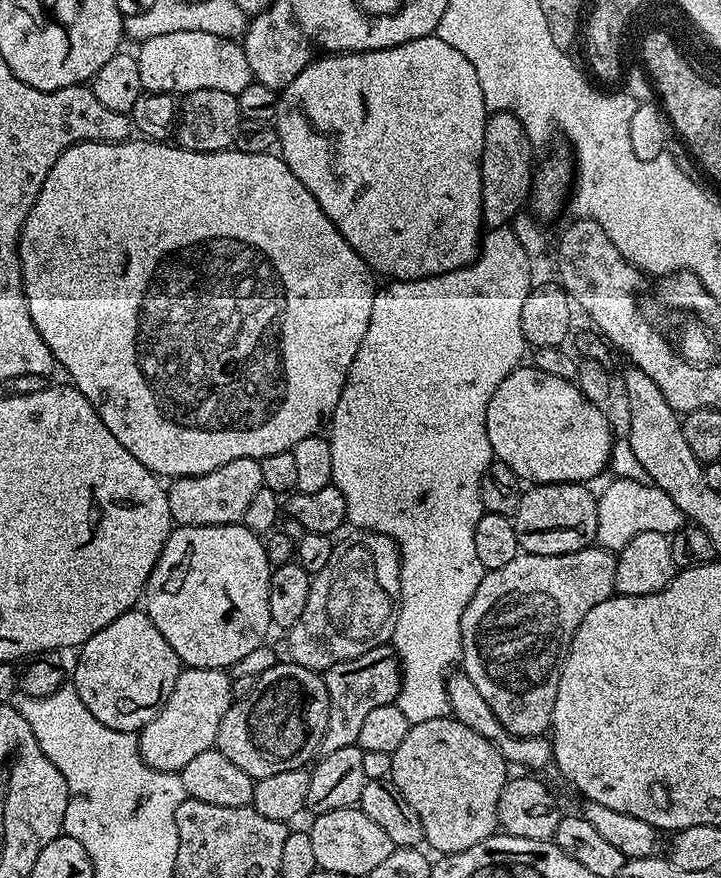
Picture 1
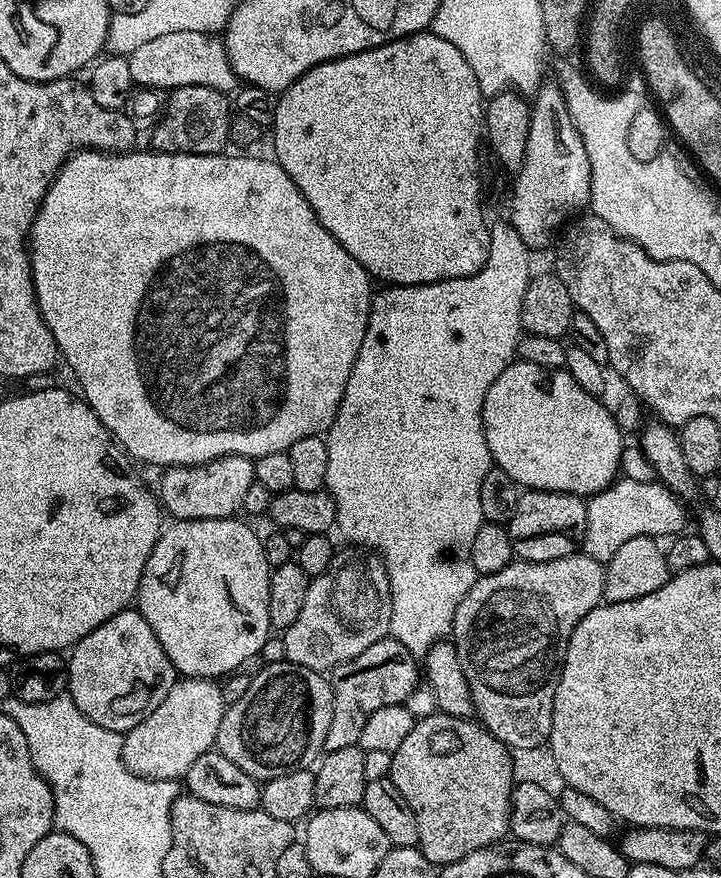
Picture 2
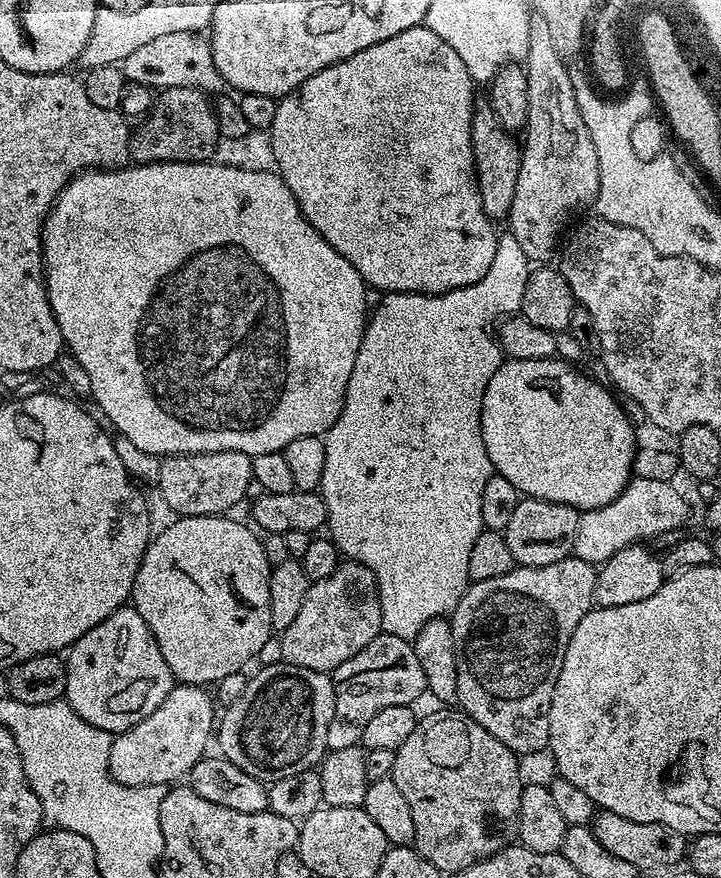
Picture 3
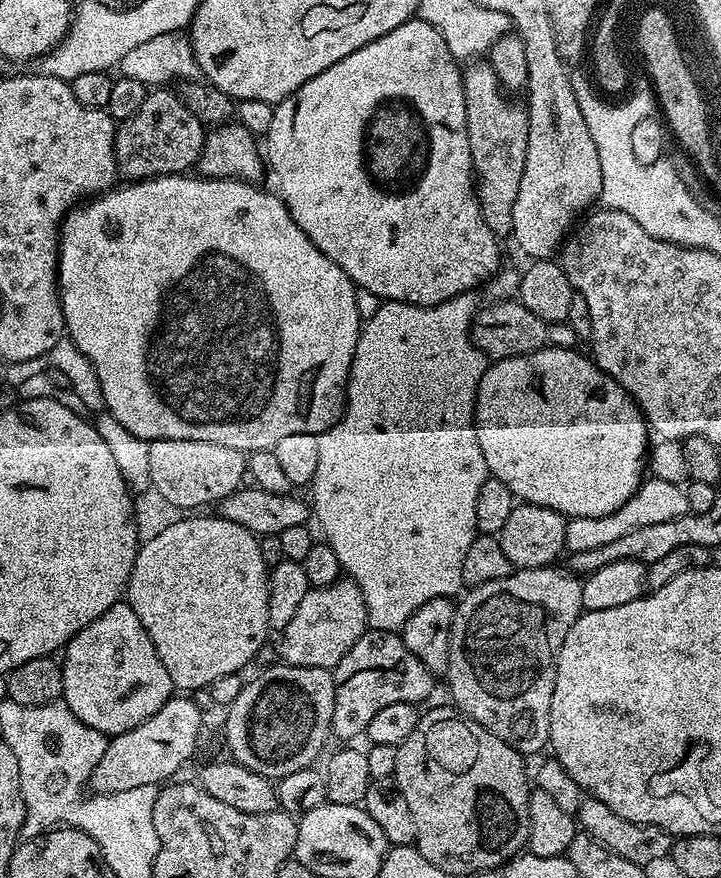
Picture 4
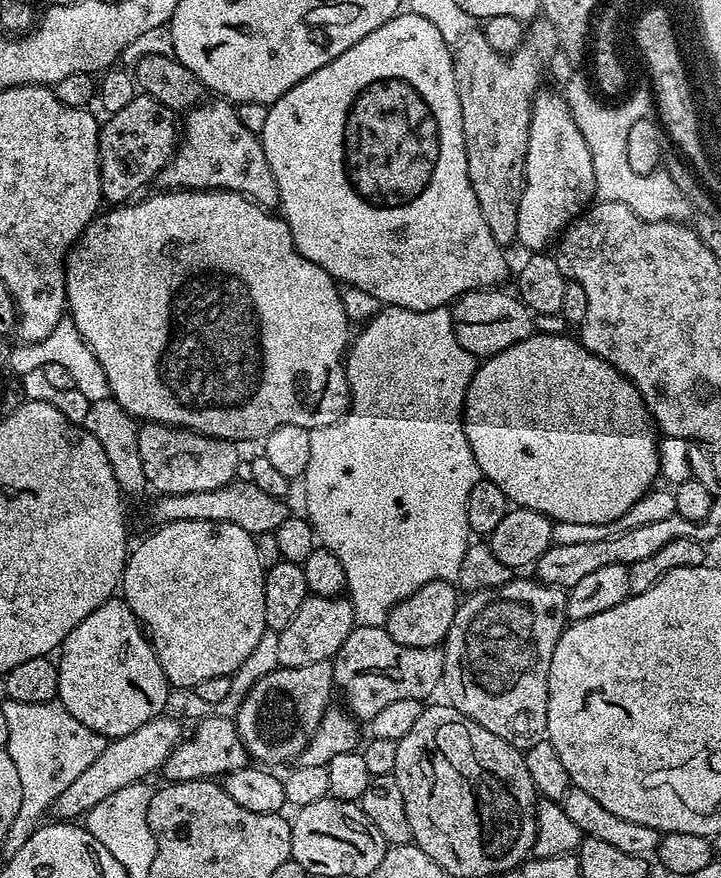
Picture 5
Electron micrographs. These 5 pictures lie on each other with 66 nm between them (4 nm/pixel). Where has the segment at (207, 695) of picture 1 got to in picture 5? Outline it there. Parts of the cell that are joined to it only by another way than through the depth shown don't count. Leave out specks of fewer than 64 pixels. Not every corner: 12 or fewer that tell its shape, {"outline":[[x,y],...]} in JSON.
{"outline":[[168,714],[109,739],[52,803],[72,822],[159,773],[182,731]]}

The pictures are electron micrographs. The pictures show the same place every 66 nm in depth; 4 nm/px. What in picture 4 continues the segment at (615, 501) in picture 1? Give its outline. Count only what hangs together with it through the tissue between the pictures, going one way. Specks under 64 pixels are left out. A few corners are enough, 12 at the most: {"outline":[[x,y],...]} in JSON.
{"outline":[[648,478],[614,514],[569,519],[569,553],[688,511],[681,485]]}

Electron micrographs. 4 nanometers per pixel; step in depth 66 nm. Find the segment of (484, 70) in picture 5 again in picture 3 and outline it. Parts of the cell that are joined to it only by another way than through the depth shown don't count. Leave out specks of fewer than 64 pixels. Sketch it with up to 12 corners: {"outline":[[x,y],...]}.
{"outline":[[487,106],[472,114],[482,210],[504,222],[522,148]]}

